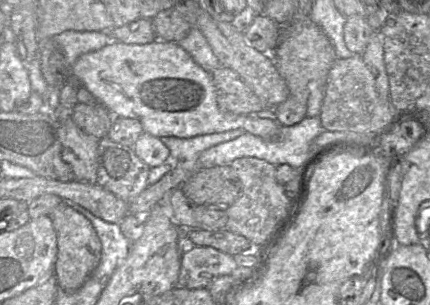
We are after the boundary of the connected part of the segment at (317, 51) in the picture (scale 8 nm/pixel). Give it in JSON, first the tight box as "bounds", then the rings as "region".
{"bounds":[274,17,337,126],"region":[[[297,17],[288,25],[283,27],[283,38],[275,48],[274,61],[280,75],[286,81],[289,88],[289,97],[287,100],[274,108],[277,121],[283,126],[292,126],[305,117],[319,116],[324,99],[324,86],[328,72],[337,58],[335,49],[323,32],[309,17]]]}

